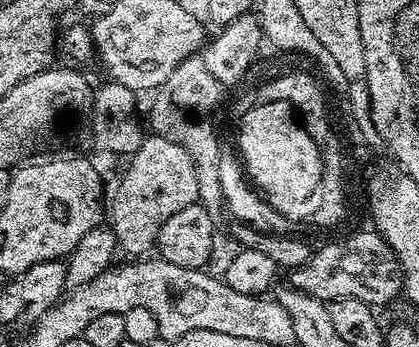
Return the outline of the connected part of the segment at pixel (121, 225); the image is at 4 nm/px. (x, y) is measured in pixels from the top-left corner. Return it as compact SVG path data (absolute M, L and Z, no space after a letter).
M154 133L144 138L128 163L131 164L119 179L119 188L115 191L111 207L109 203L109 226L119 242L119 251L127 254L124 256L147 257L156 250L161 225L198 200L197 169L193 157L189 157L177 141L169 141Z

